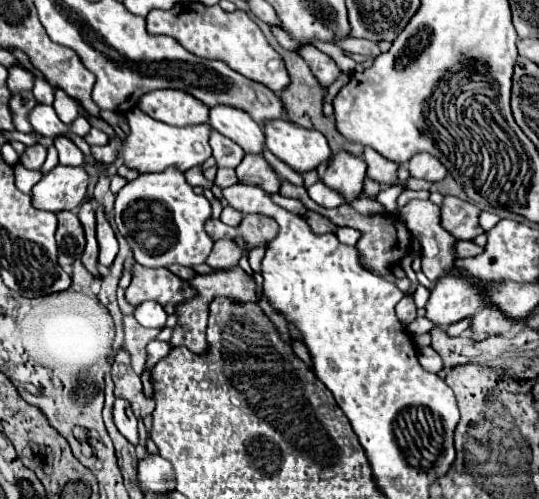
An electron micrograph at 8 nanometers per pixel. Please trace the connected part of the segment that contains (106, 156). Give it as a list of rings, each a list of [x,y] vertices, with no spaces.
[[[116,143],[116,147],[114,145],[102,145],[102,147],[92,147],[92,155],[94,155],[94,159],[96,161],[102,161],[102,163],[106,163],[106,165],[112,165],[116,159],[118,159],[118,151],[120,151],[120,147],[118,147],[118,143]]]

